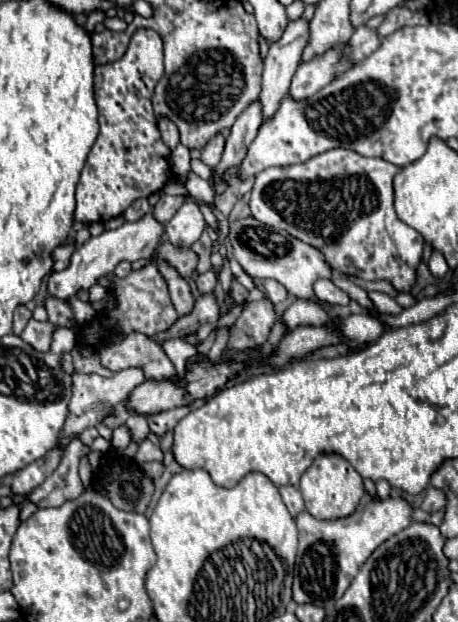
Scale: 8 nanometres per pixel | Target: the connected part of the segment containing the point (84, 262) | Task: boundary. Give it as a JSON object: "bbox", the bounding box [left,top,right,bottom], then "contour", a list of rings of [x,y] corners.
{"bbox":[48,214,164,300],"contour":[[[146,214],[142,220],[138,222],[124,222],[120,228],[116,230],[106,230],[100,236],[92,236],[88,242],[84,242],[82,246],[78,246],[72,256],[70,256],[70,264],[62,270],[62,272],[52,272],[48,278],[48,296],[54,298],[62,298],[62,300],[70,300],[70,298],[78,298],[80,290],[90,290],[90,286],[94,286],[98,282],[100,276],[108,276],[114,272],[114,268],[128,260],[140,260],[140,258],[152,258],[156,246],[160,244],[164,234],[164,226],[158,224],[152,214]]]}

